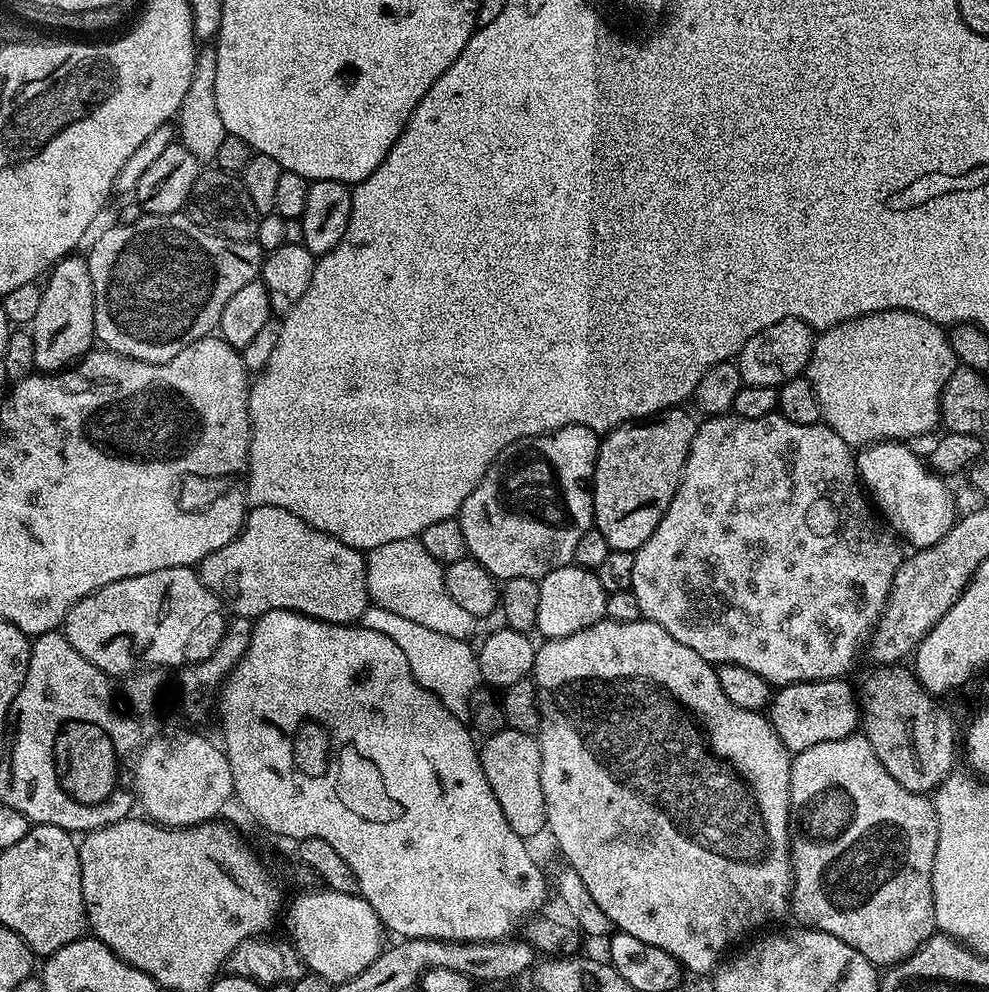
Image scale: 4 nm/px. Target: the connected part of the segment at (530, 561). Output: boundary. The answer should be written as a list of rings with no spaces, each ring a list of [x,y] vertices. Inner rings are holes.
[[[571,424],[565,428],[559,428],[553,432],[543,432],[541,436],[524,436],[514,441],[486,470],[482,482],[466,498],[466,502],[460,507],[458,519],[462,526],[462,535],[466,538],[468,556],[476,560],[484,569],[496,577],[497,581],[503,582],[510,578],[530,578],[539,580],[540,577],[550,574],[550,570],[558,570],[562,566],[574,561],[574,550],[582,534],[586,534],[594,526],[592,514],[592,477],[596,475],[596,459],[600,453],[601,437],[594,430],[590,430],[581,424]]]

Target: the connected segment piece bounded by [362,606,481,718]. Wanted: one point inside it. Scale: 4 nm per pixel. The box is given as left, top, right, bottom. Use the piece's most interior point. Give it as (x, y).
(447, 667)

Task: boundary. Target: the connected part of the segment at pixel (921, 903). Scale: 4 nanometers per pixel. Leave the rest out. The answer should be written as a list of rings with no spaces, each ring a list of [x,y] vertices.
[[[853,734],[834,742],[818,742],[818,746],[810,746],[810,750],[802,750],[792,756],[790,766],[790,806],[788,807],[788,834],[792,838],[792,894],[790,912],[797,916],[799,923],[806,928],[817,928],[819,932],[834,934],[834,938],[842,938],[846,946],[854,946],[858,954],[862,954],[877,966],[895,966],[901,964],[907,956],[912,956],[937,931],[934,918],[934,894],[932,893],[932,871],[934,870],[934,854],[938,846],[938,818],[936,805],[927,795],[906,790],[878,762],[878,754],[874,754],[874,746],[863,734]]]

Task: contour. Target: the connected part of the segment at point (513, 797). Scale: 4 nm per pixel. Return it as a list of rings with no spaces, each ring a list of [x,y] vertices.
[[[507,726],[500,732],[493,732],[487,737],[485,744],[478,748],[480,765],[486,774],[486,782],[490,782],[490,790],[494,790],[494,798],[498,798],[498,806],[502,806],[502,814],[506,814],[506,822],[510,822],[510,830],[514,834],[531,838],[545,831],[548,823],[546,814],[546,798],[542,794],[542,750],[540,741],[533,733],[519,732]]]

